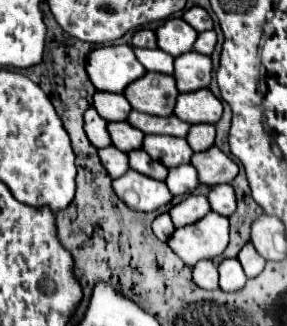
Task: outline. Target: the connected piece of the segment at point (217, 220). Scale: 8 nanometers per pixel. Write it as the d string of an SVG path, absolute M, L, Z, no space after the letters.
M210 211L198 223L180 227L168 239L168 247L188 265L222 255L228 245L228 217Z

